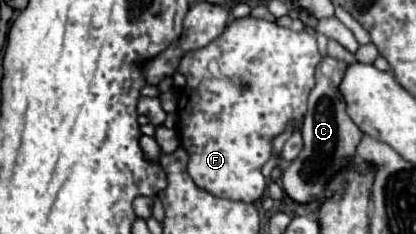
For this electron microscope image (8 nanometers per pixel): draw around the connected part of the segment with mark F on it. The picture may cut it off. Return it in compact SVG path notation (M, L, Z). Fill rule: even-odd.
M253 16L235 18L209 46L187 52L179 64L179 72L187 78L177 114L177 132L181 148L189 154L189 176L193 182L211 192L213 196L241 202L255 202L265 192L265 178L261 166L271 158L271 140L285 132L287 124L299 122L307 112L307 96L315 84L315 68L321 56L315 36L307 32L293 32L277 26L275 22L259 20Z

